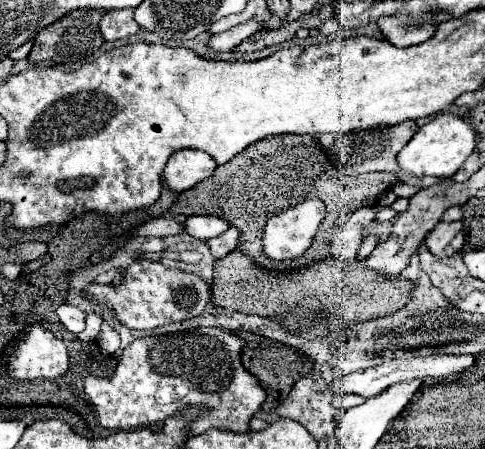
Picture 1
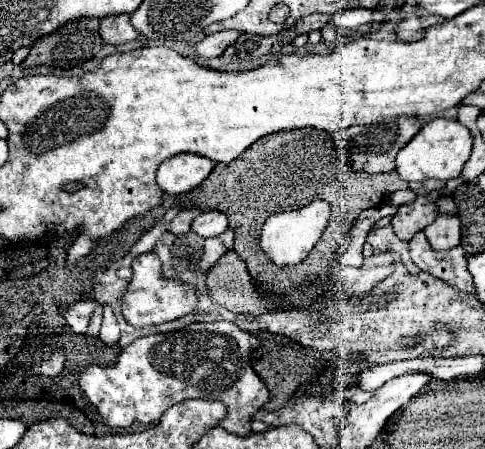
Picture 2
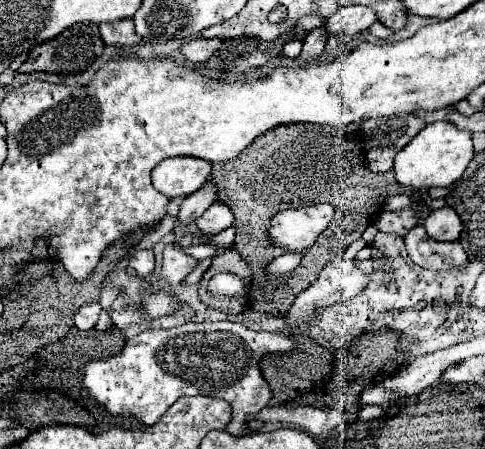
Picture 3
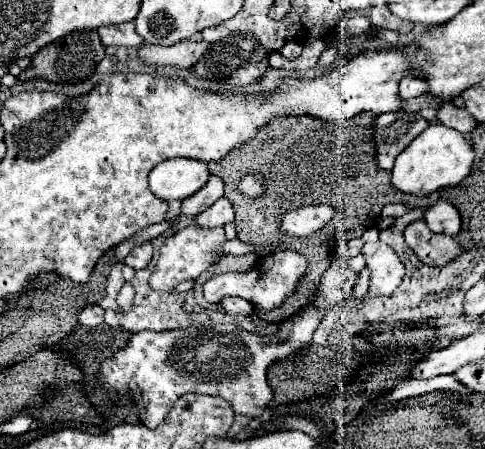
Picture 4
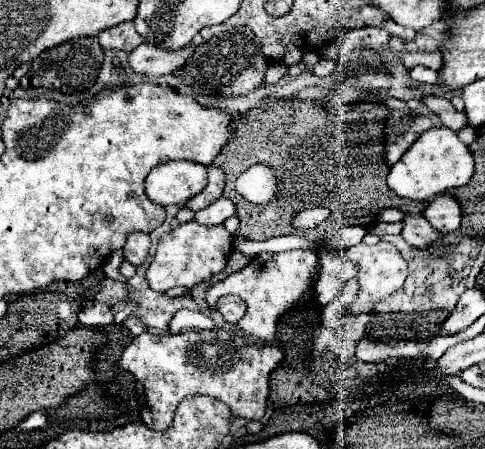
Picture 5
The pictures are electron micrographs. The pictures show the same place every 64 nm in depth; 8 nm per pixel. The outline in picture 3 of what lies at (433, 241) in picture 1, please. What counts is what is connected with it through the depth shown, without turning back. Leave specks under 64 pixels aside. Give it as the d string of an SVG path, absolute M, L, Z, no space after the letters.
M440 208L430 212L428 220L424 220L424 228L436 242L454 242L460 236L462 222L452 208Z

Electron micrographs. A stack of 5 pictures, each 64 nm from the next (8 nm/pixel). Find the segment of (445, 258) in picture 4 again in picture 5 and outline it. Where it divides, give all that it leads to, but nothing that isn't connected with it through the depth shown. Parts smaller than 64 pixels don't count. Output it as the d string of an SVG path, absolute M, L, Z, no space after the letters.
M410 214L404 218L404 230L402 230L404 240L418 248L418 250L426 250L430 248L434 242L440 240L440 232L432 230L428 220L424 220L422 214Z

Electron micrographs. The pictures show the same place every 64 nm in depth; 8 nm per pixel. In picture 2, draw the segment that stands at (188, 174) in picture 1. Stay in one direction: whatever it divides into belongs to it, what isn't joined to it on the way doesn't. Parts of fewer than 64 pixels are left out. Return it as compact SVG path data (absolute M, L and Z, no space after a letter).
M176 154L160 164L156 180L166 194L178 196L200 186L200 182L208 178L214 166L214 160L200 154Z

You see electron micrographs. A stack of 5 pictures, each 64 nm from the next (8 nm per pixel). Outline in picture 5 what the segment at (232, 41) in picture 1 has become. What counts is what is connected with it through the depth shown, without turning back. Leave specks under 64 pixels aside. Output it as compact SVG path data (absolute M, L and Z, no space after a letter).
M144 42L130 52L130 66L136 72L148 74L148 76L162 76L186 66L194 50L196 50L194 46L186 46L180 50L166 50L156 44Z

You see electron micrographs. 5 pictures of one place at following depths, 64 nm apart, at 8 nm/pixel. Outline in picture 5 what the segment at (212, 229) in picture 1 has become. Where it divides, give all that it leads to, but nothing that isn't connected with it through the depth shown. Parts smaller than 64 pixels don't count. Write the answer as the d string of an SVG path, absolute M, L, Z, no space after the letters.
M220 198L216 202L212 202L208 208L200 210L194 214L194 220L198 224L206 224L206 226L218 226L224 224L224 220L228 220L230 216L234 216L234 204L228 198Z

